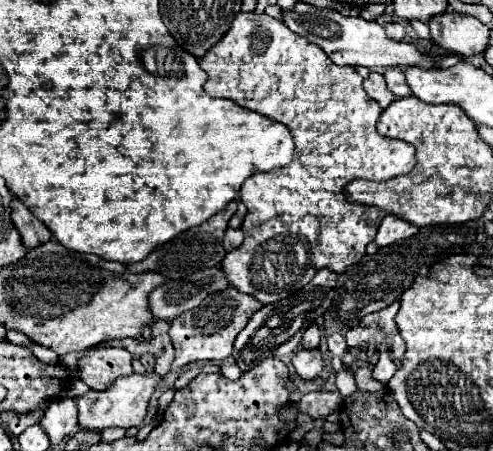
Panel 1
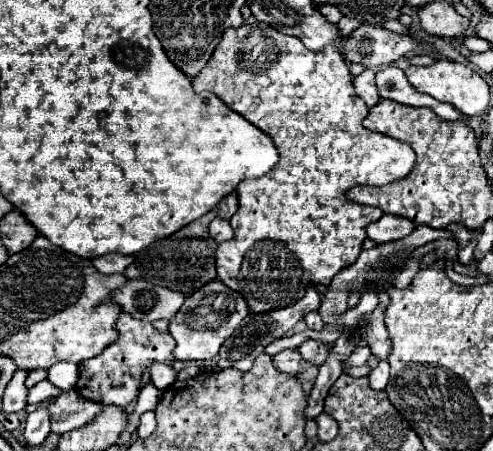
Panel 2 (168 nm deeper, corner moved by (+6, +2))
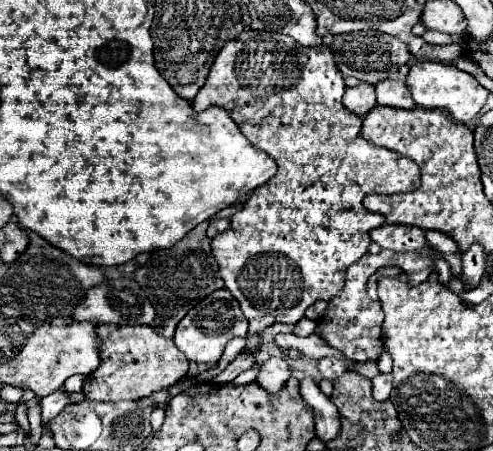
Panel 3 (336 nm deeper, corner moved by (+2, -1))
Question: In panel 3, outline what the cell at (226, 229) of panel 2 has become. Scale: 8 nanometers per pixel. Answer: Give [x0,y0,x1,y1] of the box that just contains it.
[208,217,230,239]

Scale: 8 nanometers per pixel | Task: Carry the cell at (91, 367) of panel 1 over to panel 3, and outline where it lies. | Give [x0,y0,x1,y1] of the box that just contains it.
[84,325,188,401]

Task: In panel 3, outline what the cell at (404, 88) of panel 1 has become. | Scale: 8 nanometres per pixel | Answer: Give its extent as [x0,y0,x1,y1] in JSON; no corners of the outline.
[376,79,416,109]

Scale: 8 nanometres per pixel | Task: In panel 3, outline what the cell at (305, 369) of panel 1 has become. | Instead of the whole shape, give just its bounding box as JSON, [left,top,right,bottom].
[256,357,290,393]

